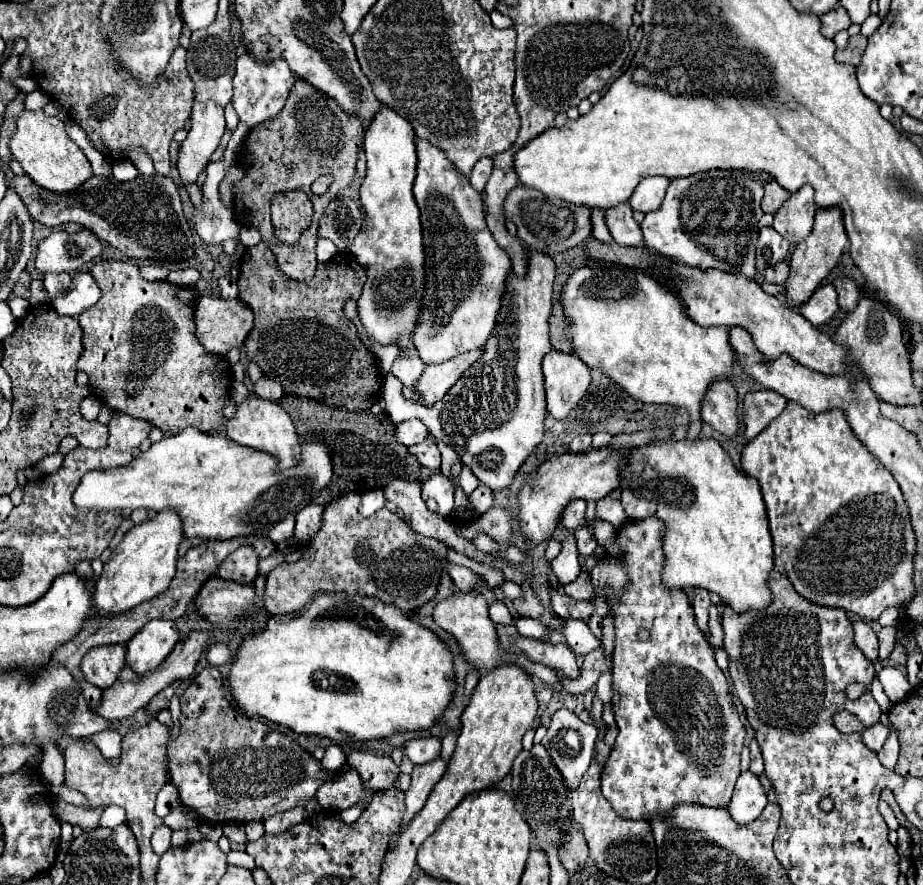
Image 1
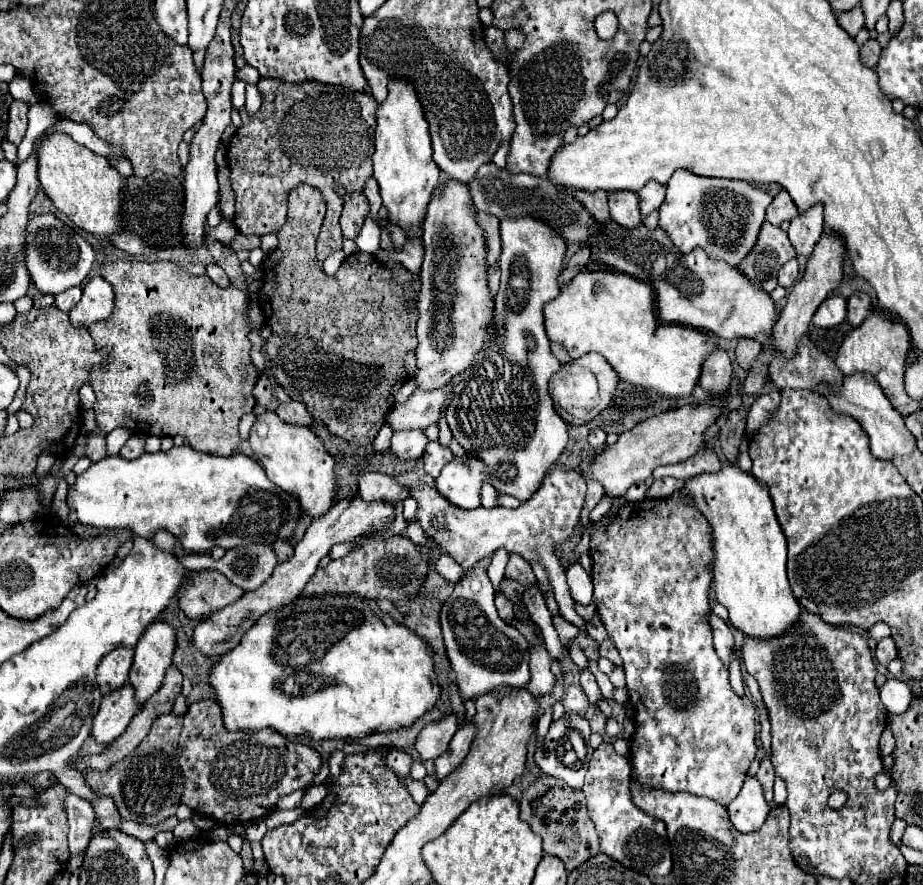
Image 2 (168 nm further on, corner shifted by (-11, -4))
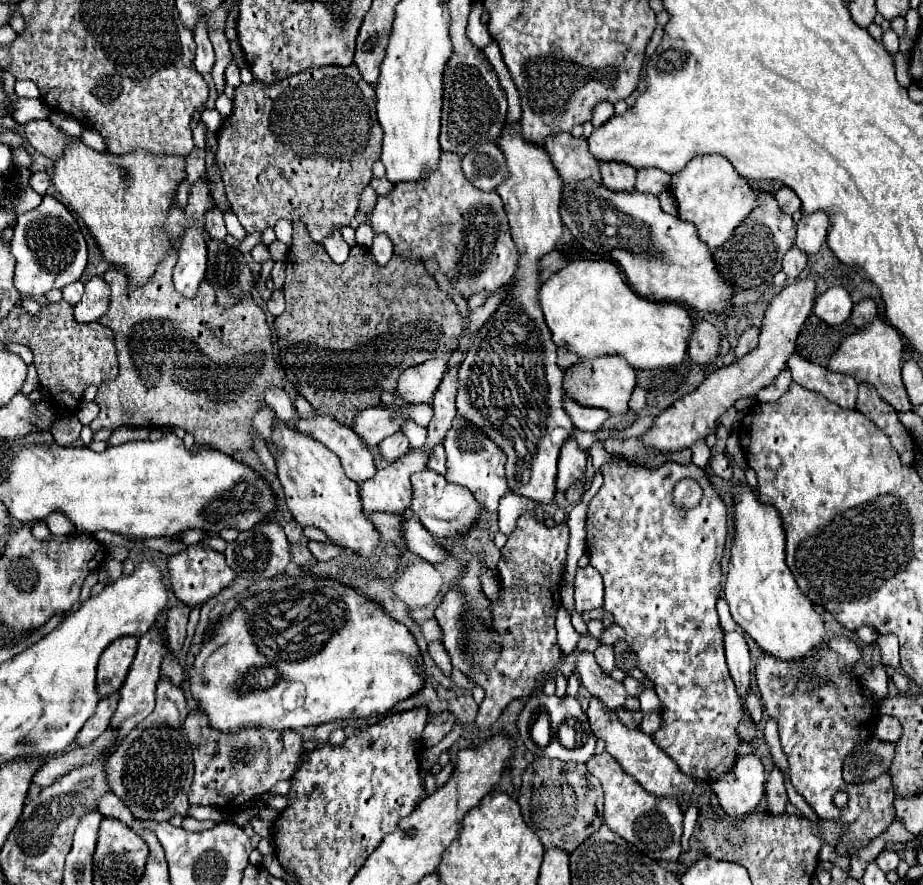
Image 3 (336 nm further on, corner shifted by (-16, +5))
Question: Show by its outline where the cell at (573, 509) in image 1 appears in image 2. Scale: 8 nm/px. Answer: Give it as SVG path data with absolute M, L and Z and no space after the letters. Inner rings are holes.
M565 466L553 468L543 480L543 486L537 490L537 494L527 502L523 502L517 510L509 510L503 506L497 508L479 506L475 510L455 508L455 504L439 496L439 490L435 486L423 482L411 486L411 498L417 500L415 522L463 568L471 568L481 558L491 556L499 548L507 548L507 552L517 552L529 562L539 560L549 572L561 616L567 622L575 624L579 630L585 630L587 622L575 610L575 602L569 596L569 588L565 582L565 570L555 554L555 546L563 544L579 524L579 512L585 500L585 480L577 470Z

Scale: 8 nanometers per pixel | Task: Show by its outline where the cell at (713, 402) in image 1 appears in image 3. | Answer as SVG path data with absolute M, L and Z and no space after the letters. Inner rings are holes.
M708 321L696 323L696 335L692 335L692 343L688 345L688 355L694 363L710 363L720 355L722 333L710 325Z

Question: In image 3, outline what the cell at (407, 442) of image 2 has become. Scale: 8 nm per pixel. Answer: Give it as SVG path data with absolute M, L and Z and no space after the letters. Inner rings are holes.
M398 431L396 435L390 435L388 439L384 439L378 447L380 447L380 453L384 455L384 459L396 461L398 457L402 457L410 451L410 441L402 431Z

